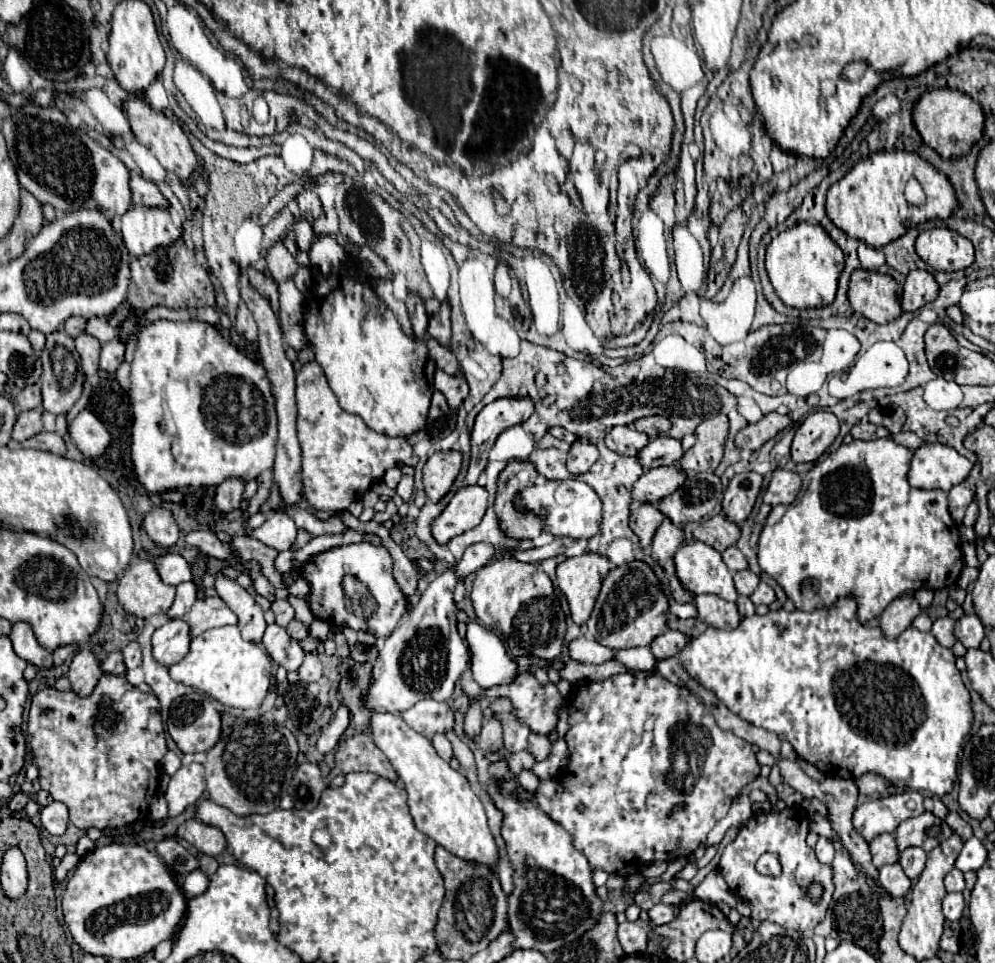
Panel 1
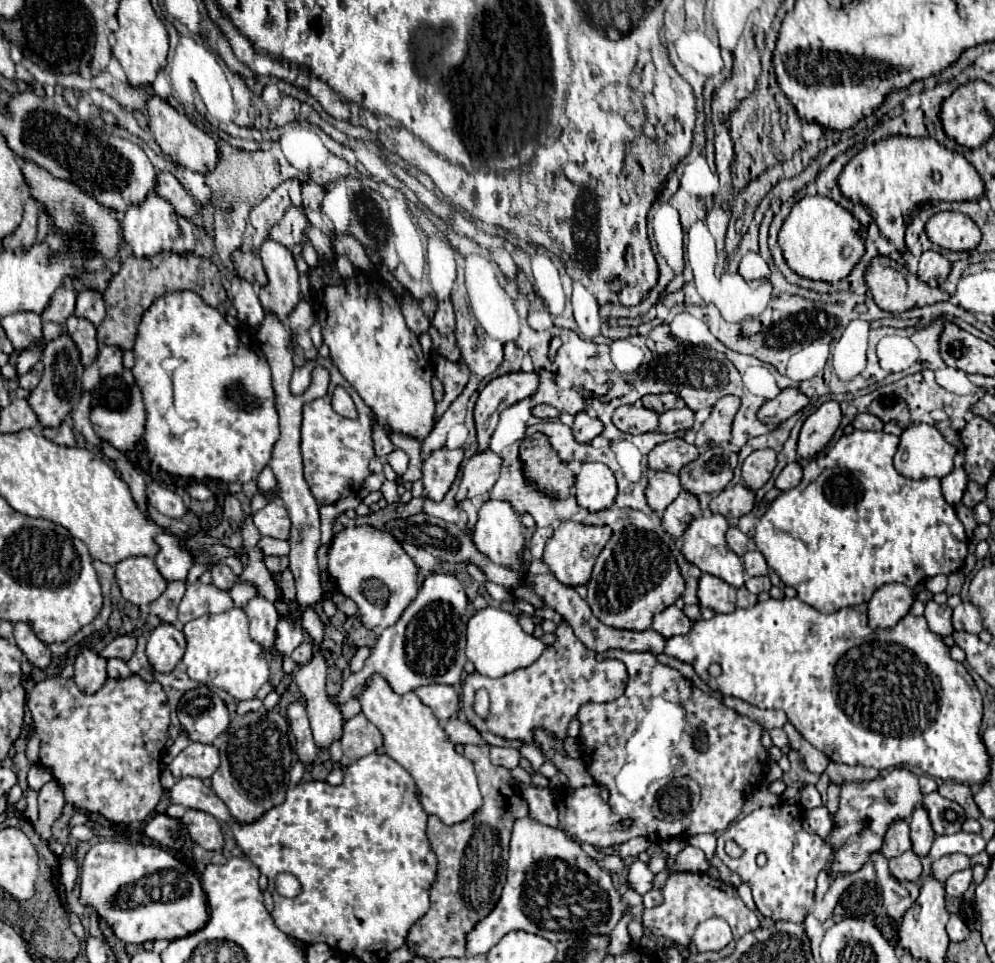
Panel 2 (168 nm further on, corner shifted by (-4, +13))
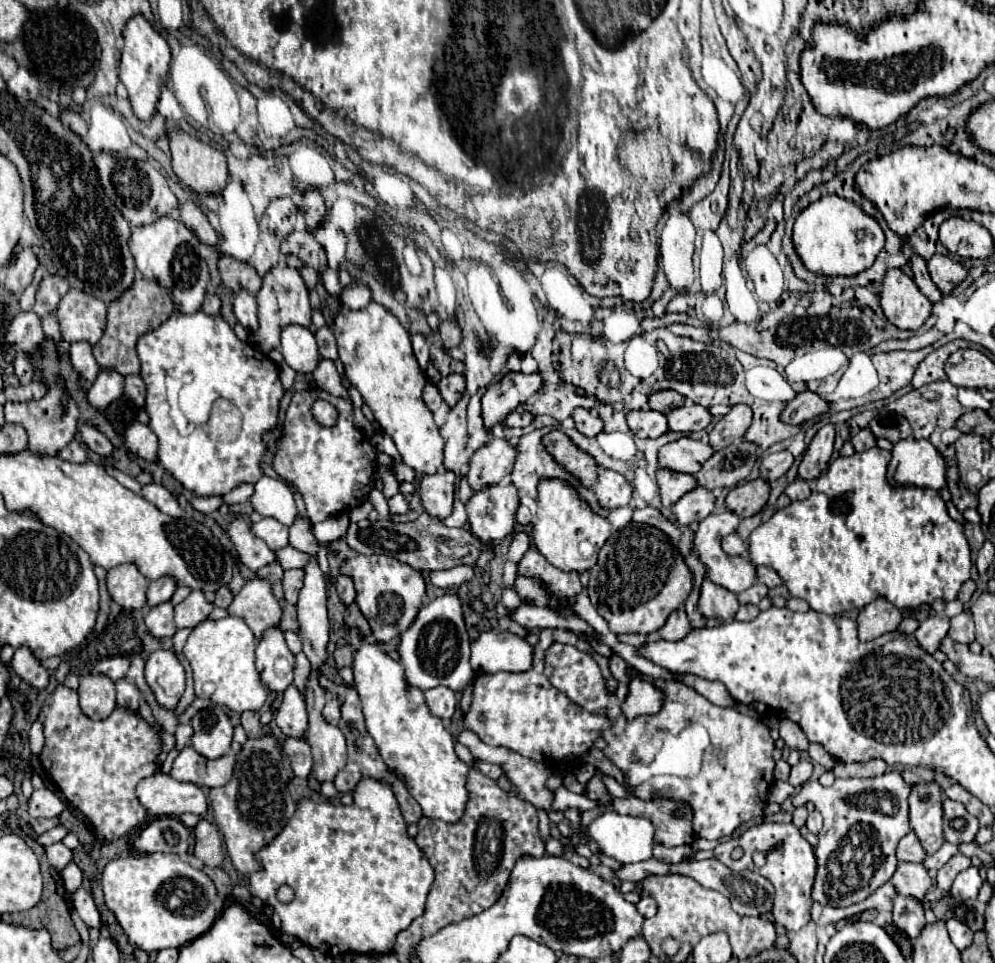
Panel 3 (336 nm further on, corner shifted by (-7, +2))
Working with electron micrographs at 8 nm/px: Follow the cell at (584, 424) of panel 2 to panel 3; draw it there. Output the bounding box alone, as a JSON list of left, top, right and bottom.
[573,407,603,437]

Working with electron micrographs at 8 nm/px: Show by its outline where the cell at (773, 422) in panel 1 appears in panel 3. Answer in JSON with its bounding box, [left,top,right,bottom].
[781,389,829,425]

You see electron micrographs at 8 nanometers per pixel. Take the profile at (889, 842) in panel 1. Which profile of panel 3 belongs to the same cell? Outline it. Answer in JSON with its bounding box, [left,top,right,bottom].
[897,831,925,863]

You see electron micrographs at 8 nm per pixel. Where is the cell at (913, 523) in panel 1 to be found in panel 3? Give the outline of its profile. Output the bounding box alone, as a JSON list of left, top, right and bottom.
[749,447,971,615]

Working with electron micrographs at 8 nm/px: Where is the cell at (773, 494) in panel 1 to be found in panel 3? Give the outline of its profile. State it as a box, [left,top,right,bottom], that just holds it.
[785,479,811,501]

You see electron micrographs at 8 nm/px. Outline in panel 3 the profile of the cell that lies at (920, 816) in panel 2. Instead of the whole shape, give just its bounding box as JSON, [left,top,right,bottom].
[909,781,943,855]

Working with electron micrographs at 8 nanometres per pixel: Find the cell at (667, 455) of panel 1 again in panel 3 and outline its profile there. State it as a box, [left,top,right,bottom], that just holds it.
[667,403,711,433]

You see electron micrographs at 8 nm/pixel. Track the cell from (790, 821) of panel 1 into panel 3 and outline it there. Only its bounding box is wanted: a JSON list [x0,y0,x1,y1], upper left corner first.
[715,823,817,931]

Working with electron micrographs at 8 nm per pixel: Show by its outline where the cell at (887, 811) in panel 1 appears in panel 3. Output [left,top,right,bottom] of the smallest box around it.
[793,771,911,907]

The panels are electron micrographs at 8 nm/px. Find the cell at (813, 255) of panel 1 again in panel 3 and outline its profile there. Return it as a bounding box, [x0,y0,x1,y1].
[793,195,885,275]

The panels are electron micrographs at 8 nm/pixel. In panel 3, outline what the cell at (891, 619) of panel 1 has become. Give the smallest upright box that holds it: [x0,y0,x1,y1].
[857,599,901,641]

